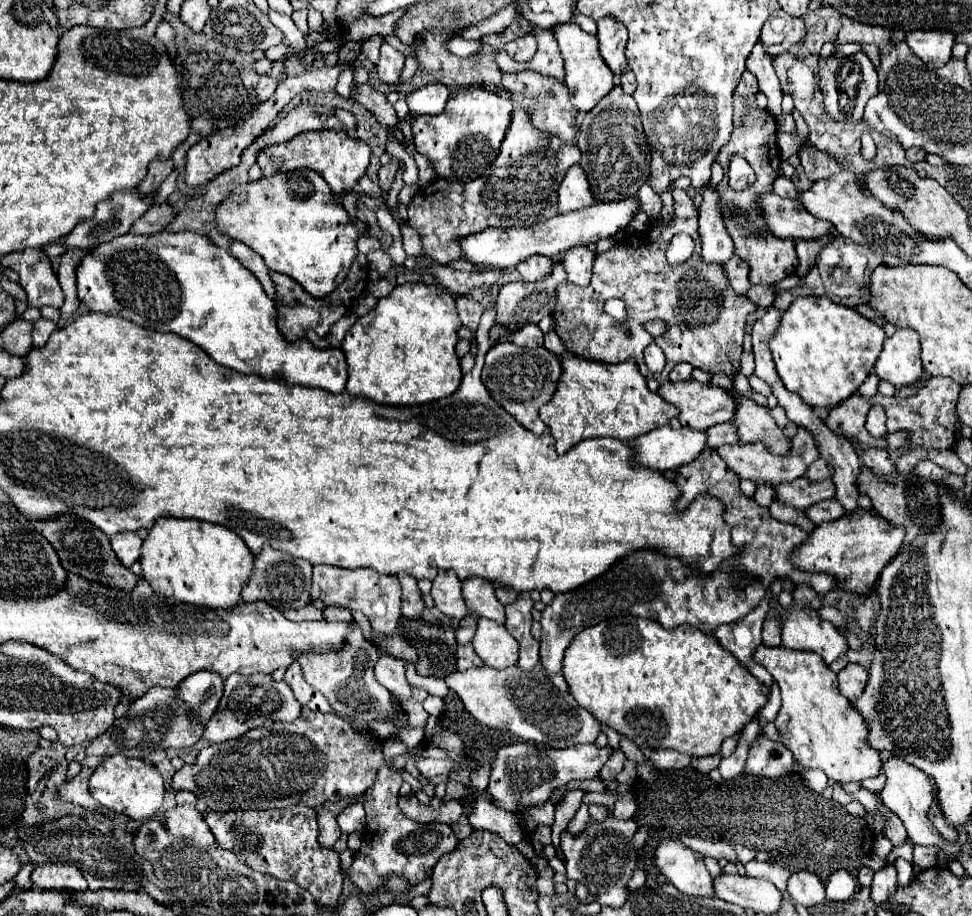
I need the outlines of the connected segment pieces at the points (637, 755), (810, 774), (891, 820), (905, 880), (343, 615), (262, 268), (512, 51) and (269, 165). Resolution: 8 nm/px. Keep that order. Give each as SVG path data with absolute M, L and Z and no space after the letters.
M620 737L620 749L624 751L624 755L626 755L630 761L636 761L636 765L640 765L640 763L646 761L646 755L644 755L632 741L628 741L626 737Z
M810 769L804 773L804 781L806 787L814 793L822 793L828 787L828 777L824 773L820 773L820 769Z
M882 805L882 813L884 813L884 817L886 817L886 829L882 831L882 835L888 837L894 845L902 845L902 843L908 839L902 821L900 821L888 807L884 807L884 805Z
M898 858L894 863L897 870L899 886L906 886L914 878L913 863L903 858Z
M326 607L324 609L324 619L326 621L352 621L354 623L354 617L348 609L342 609L342 607Z
M236 239L230 241L230 253L232 253L250 273L256 275L256 279L262 283L266 295L268 295L270 299L276 299L274 283L272 283L272 279L268 277L268 267L266 267L264 261L260 259L260 255L258 255L256 251L252 251L248 245L244 245L242 241L236 241Z
M524 35L520 39L514 39L504 45L504 51L514 61L530 61L530 57L536 53L536 39L532 35Z
M320 129L320 131L308 131L302 135L296 135L290 141L262 149L258 153L256 163L264 177L272 177L280 173L280 169L288 169L288 171L306 169L306 167L314 169L324 177L324 181L330 185L334 193L340 193L356 187L358 179L366 175L366 169L370 165L370 147L360 139L352 139L346 131Z

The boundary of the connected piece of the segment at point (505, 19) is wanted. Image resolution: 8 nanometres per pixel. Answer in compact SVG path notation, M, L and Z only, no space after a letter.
M514 3L514 5L506 7L506 9L502 9L500 13L496 13L494 17L486 19L484 23L480 23L478 27L470 27L470 29L466 29L466 31L462 33L462 37L466 37L466 39L482 39L484 35L502 31L504 27L512 25L512 23L518 21L518 19L520 19L520 15L518 15L518 11L516 11L516 3Z

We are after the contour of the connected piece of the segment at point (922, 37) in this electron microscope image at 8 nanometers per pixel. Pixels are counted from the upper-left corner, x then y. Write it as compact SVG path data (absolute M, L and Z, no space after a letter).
M912 31L906 35L906 43L916 57L920 57L930 69L944 67L952 59L956 35L948 31Z

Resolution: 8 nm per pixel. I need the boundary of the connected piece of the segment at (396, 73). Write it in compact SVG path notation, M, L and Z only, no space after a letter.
M382 43L380 47L380 61L376 67L376 75L384 83L396 83L400 79L400 73L404 69L406 55L402 51L396 51L388 43Z

